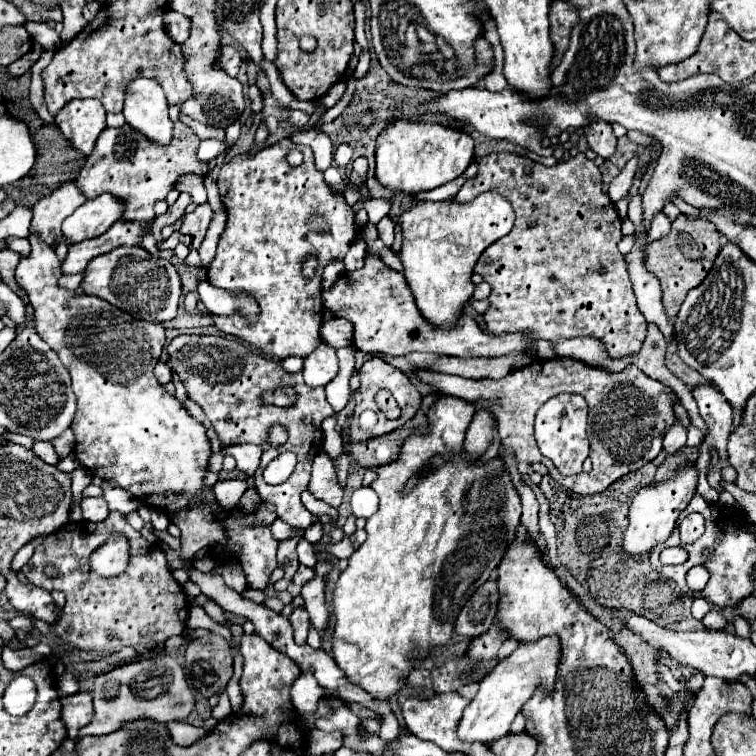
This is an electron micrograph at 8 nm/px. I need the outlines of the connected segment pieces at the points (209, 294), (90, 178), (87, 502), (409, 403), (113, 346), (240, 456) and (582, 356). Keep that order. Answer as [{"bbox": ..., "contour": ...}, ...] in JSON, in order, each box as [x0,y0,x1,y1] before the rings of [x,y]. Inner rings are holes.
[{"bbox":[198,281,258,319],"contour":[[[202,281],[198,285],[198,295],[200,295],[204,307],[214,315],[229,316],[238,311],[242,311],[248,319],[254,319],[254,315],[258,315],[258,305],[254,303],[254,299],[250,299],[246,295],[232,297],[222,289],[212,287],[208,281]]]},{"bbox":[76,121,208,223],"contour":[[[182,121],[174,123],[174,137],[168,145],[150,141],[128,123],[118,129],[106,129],[98,137],[96,147],[86,159],[76,183],[88,199],[94,199],[98,193],[112,193],[116,197],[122,197],[122,201],[126,203],[124,219],[148,223],[150,219],[154,219],[156,201],[166,199],[168,191],[174,189],[180,175],[196,173],[204,177],[208,173],[208,163],[198,161],[196,157],[198,145],[200,139]]]},{"bbox":[82,497,110,523],"contour":[[[94,497],[82,499],[82,515],[86,521],[100,523],[102,519],[108,517],[108,513],[110,513],[110,509],[108,509],[108,503],[104,499],[94,499]]]},{"bbox":[352,357,420,441],"contour":[[[374,357],[374,359],[370,359],[370,361],[366,361],[364,363],[364,367],[362,367],[362,371],[360,371],[360,391],[356,391],[356,411],[354,411],[354,419],[352,419],[352,441],[362,441],[362,439],[368,439],[368,437],[376,437],[376,435],[384,435],[384,433],[390,433],[390,431],[394,431],[394,429],[398,429],[400,425],[404,425],[408,419],[412,419],[414,417],[414,413],[418,411],[418,407],[420,407],[420,395],[418,395],[418,391],[416,391],[416,387],[410,383],[410,379],[402,373],[402,371],[398,371],[394,365],[390,365],[390,363],[386,363],[386,361],[382,361],[380,357]],[[380,389],[388,389],[392,395],[394,395],[394,399],[398,401],[398,407],[402,409],[402,413],[400,413],[400,417],[398,419],[388,419],[378,407],[376,407],[376,403],[374,403],[374,395],[380,391]],[[364,411],[374,411],[376,413],[376,425],[374,425],[374,431],[364,431],[362,427],[360,427],[360,415],[364,413]]]},{"bbox":[16,235,278,591],"contour":[[[38,235],[28,237],[32,245],[30,257],[22,257],[16,267],[16,281],[30,295],[30,303],[36,315],[36,333],[58,351],[58,357],[66,365],[72,375],[72,389],[78,399],[78,411],[72,421],[72,431],[76,437],[74,455],[92,475],[102,477],[104,481],[114,481],[130,491],[138,501],[154,508],[170,513],[170,521],[182,531],[182,553],[192,559],[196,551],[224,545],[234,561],[240,561],[240,567],[246,575],[246,583],[250,589],[264,591],[270,585],[272,571],[278,567],[276,551],[278,541],[274,539],[268,525],[246,525],[235,521],[236,517],[246,515],[246,512],[234,512],[224,521],[220,521],[214,513],[214,491],[204,485],[204,477],[208,473],[208,457],[210,457],[210,441],[206,437],[206,427],[192,419],[184,405],[170,395],[154,377],[154,365],[160,361],[166,337],[164,327],[160,323],[148,323],[134,319],[126,311],[114,307],[112,303],[92,297],[78,295],[74,291],[62,289],[58,285],[60,279],[60,261],[54,249]],[[202,501],[202,507],[196,505]]]},{"bbox":[222,444,262,473],"contour":[[[253,444],[222,445],[226,455],[232,455],[238,461],[238,469],[244,473],[254,473],[258,469],[262,448]]]},{"bbox":[554,337,608,365],"contour":[[[578,337],[578,339],[554,343],[554,353],[556,357],[572,357],[586,365],[596,365],[608,359],[602,347],[598,347],[598,341],[590,337]]]}]

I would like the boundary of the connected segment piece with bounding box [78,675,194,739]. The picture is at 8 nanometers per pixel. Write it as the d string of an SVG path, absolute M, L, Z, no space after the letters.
M166 675L166 677L152 677L146 683L132 683L132 687L128 689L120 689L118 695L114 699L104 699L104 689L96 689L92 691L94 697L94 719L90 725L82 727L78 731L78 739L86 737L86 735L108 735L112 731L118 731L120 725L128 723L128 721L138 721L138 719L150 719L156 723L170 723L170 721L184 721L192 709L194 709L194 693L190 691L190 687L186 683L178 683L178 679L174 675Z

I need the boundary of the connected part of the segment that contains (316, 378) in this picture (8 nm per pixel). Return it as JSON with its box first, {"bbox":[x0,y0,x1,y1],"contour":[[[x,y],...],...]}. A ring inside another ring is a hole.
{"bbox":[304,345,338,387],"contour":[[[318,345],[304,361],[304,381],[310,387],[326,387],[338,373],[338,357],[332,347]]]}

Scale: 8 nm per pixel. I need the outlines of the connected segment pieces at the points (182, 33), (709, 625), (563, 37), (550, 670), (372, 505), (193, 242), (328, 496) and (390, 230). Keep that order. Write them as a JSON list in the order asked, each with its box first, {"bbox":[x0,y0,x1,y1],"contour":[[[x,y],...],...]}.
[{"bbox":[164,9,190,43],"contour":[[[170,9],[164,13],[164,27],[176,43],[184,43],[190,35],[190,21],[184,15]]]},{"bbox":[702,609,728,631],"contour":[[[712,609],[706,614],[706,617],[702,619],[702,625],[706,629],[712,629],[712,631],[724,631],[726,625],[728,625],[728,619],[716,609]]]},{"bbox":[550,1,578,65],"contour":[[[552,1],[550,9],[550,23],[552,23],[552,41],[556,45],[556,55],[554,55],[554,65],[560,63],[566,47],[568,47],[568,35],[570,27],[578,21],[576,11],[562,1]]]},{"bbox":[458,635,560,743],"contour":[[[556,635],[542,637],[532,643],[520,643],[520,647],[502,659],[494,671],[490,671],[482,681],[476,697],[466,707],[464,717],[458,725],[458,737],[464,741],[492,743],[494,739],[510,733],[514,717],[522,711],[522,705],[530,695],[538,691],[554,691],[554,679],[560,661],[560,641]]]},{"bbox":[350,487,378,517],"contour":[[[360,487],[352,493],[350,507],[356,517],[372,517],[378,511],[378,495],[370,487]]]},{"bbox":[180,203,212,249],"contour":[[[208,203],[198,205],[198,209],[194,213],[184,215],[182,227],[180,227],[180,241],[190,249],[198,249],[200,243],[204,241],[210,221],[212,221],[210,205]]]},{"bbox":[307,452,342,509],"contour":[[[320,452],[313,459],[311,477],[307,489],[318,500],[324,501],[334,509],[342,503],[342,487],[338,485],[338,475],[330,457]]]},{"bbox":[378,217,394,247],"contour":[[[384,217],[378,223],[378,237],[382,239],[382,243],[386,247],[392,247],[392,243],[394,243],[394,221],[390,217]]]}]

